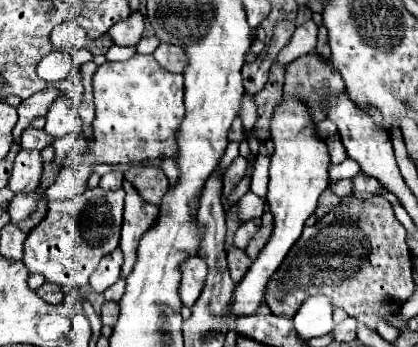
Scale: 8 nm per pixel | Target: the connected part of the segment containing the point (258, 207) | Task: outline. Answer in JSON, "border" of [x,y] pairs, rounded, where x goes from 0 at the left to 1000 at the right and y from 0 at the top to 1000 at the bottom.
{"border":[[[593,550],[574,579],[569,579],[569,620],[574,620],[574,637],[584,631],[608,631],[608,625],[627,625],[632,614],[632,573],[608,562],[603,550]]]}

